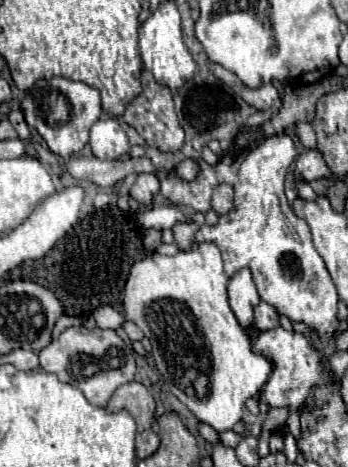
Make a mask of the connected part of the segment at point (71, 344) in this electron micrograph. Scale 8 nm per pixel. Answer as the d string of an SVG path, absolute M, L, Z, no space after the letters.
M85 326L69 328L49 346L45 346L39 352L39 366L43 370L57 374L61 382L77 386L93 406L107 406L113 392L121 384L131 382L135 376L133 348L127 346L117 336L115 330L101 330L101 328L87 330Z

